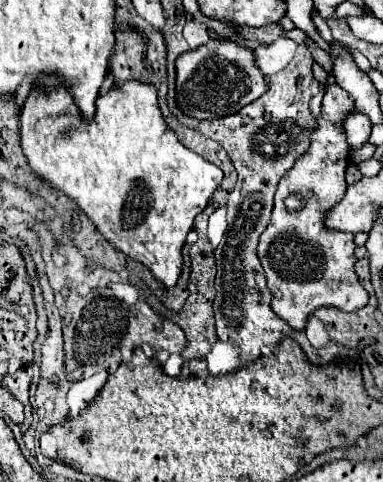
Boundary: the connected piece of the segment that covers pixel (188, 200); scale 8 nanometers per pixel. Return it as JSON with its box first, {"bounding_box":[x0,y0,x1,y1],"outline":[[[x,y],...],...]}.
{"bounding_box":[21,77,223,287],"outline":[[[43,77],[43,89],[45,91],[33,91],[21,111],[21,149],[29,167],[49,187],[73,199],[115,249],[149,267],[153,277],[165,287],[175,287],[183,269],[181,251],[187,233],[223,181],[223,171],[183,147],[175,133],[167,129],[157,107],[157,89],[153,85],[127,81],[119,89],[111,89],[105,97],[97,99],[97,111],[91,123],[79,119],[75,113],[69,115],[69,111],[79,109],[57,79]]]}

